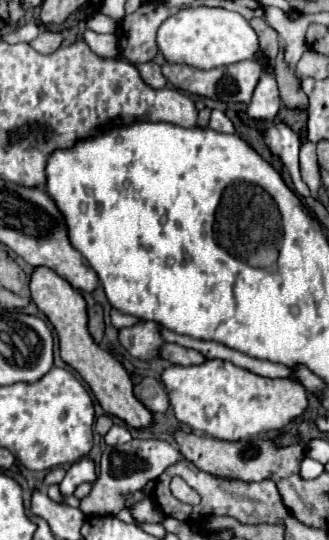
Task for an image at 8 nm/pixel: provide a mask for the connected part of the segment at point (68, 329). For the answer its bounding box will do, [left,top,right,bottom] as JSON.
[30,268,154,430]

